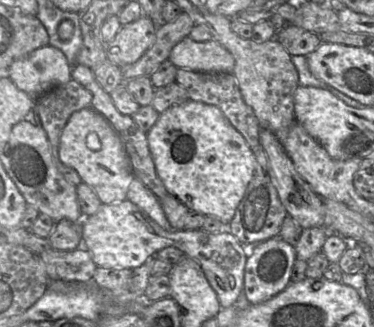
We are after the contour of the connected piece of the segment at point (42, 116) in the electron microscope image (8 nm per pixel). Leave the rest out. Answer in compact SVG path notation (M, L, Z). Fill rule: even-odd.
M73 79L35 100L41 125L47 134L53 162L64 178L76 187L82 180L74 169L64 165L59 158L60 135L70 116L81 109L90 108L91 102L92 94Z

